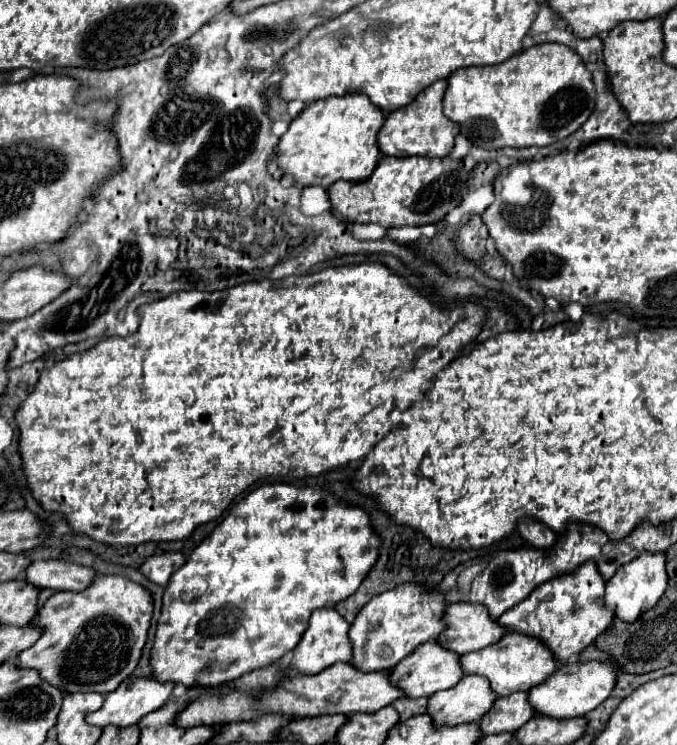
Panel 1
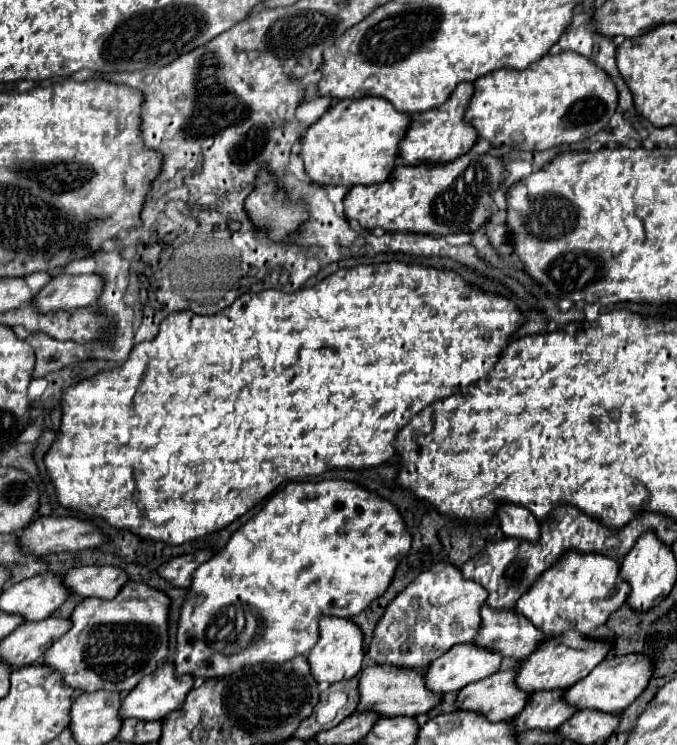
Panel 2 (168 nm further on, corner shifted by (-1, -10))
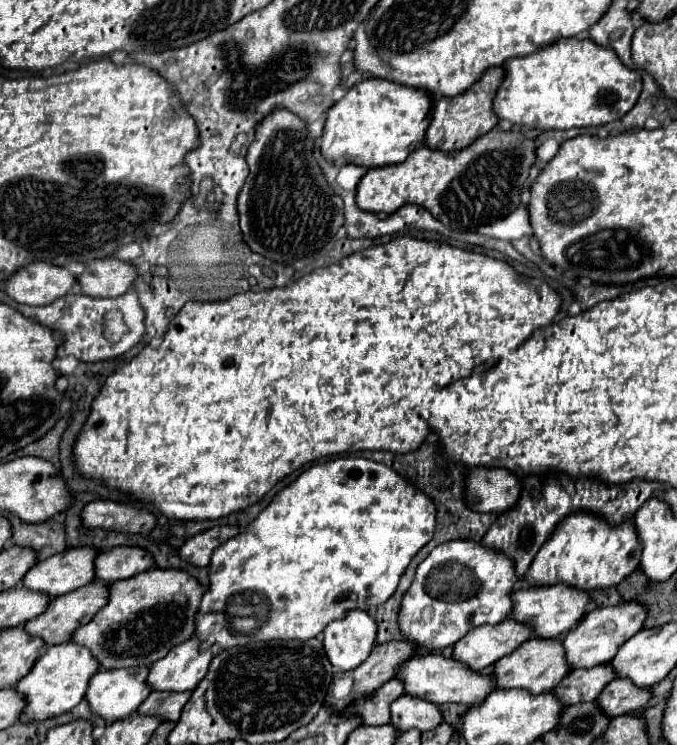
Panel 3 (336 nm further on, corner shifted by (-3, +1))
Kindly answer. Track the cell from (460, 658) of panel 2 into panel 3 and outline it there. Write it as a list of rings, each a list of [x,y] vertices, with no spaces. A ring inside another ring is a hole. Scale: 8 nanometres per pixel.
[[[506,618],[500,624],[486,624],[484,628],[474,628],[454,644],[454,658],[470,664],[474,670],[484,670],[496,664],[500,658],[512,654],[522,642],[532,638],[532,628]]]

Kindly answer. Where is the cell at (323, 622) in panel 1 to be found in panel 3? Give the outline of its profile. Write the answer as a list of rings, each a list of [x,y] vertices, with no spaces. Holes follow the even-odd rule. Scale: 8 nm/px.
[[[364,610],[348,612],[346,618],[334,620],[324,630],[324,650],[334,666],[342,670],[358,668],[376,640],[376,622]]]

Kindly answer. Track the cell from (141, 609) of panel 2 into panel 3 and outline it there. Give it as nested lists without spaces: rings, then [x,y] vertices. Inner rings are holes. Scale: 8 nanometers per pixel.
[[[152,568],[144,574],[118,580],[110,588],[108,604],[92,618],[92,622],[76,630],[72,642],[90,648],[104,670],[152,666],[176,644],[194,636],[194,620],[206,590],[208,588],[192,574],[174,568]]]

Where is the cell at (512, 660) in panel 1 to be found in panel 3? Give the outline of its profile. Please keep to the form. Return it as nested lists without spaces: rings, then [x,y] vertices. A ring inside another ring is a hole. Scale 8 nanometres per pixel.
[[[622,600],[616,606],[600,606],[592,612],[588,612],[582,618],[582,622],[562,638],[568,662],[574,668],[592,668],[596,664],[610,662],[616,656],[618,648],[626,640],[630,640],[638,630],[642,630],[646,616],[648,616],[648,606],[642,602],[634,602],[634,600],[630,600],[630,602]]]

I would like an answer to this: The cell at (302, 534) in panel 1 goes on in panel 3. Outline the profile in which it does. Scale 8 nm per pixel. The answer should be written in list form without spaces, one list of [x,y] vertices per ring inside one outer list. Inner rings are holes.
[[[336,458],[326,464],[312,466],[304,470],[296,482],[292,482],[288,488],[284,488],[280,494],[274,496],[274,500],[260,512],[260,516],[238,536],[228,540],[224,546],[216,548],[216,554],[212,554],[210,564],[210,590],[204,594],[200,612],[196,618],[196,636],[202,640],[202,648],[232,648],[236,644],[248,644],[254,640],[308,640],[316,638],[328,622],[344,618],[350,610],[362,610],[366,606],[384,604],[398,588],[400,576],[408,568],[410,560],[418,554],[420,548],[424,548],[432,536],[436,526],[436,506],[430,496],[420,492],[416,486],[408,484],[398,472],[392,468],[372,462],[366,458]]]

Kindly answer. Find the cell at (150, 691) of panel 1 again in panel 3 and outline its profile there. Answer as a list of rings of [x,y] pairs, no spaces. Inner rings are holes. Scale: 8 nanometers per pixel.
[[[196,636],[188,638],[184,644],[178,644],[158,660],[148,674],[148,684],[154,690],[168,692],[186,692],[194,690],[202,676],[208,672],[208,664],[214,658],[214,652],[200,650],[200,640]]]

